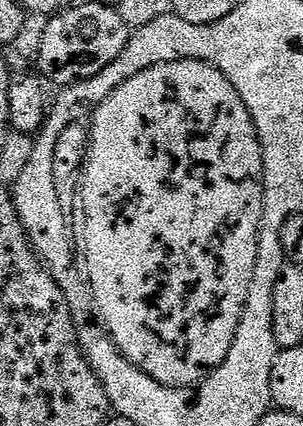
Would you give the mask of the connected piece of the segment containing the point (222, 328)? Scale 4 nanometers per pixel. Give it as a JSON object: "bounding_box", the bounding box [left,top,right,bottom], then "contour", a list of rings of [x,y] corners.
{"bounding_box":[80,59,264,387],"contour":[[[177,59],[171,63],[157,63],[151,67],[142,67],[135,70],[129,77],[123,78],[116,91],[112,92],[99,107],[93,110],[93,121],[94,124],[90,127],[90,133],[88,132],[88,150],[85,164],[80,171],[80,179],[82,177],[82,219],[86,222],[86,225],[81,228],[81,233],[86,236],[89,244],[90,295],[92,300],[94,299],[95,305],[98,306],[97,318],[105,327],[106,332],[110,334],[110,340],[118,346],[125,359],[132,361],[132,365],[136,365],[144,373],[148,373],[148,377],[160,381],[160,385],[165,387],[197,387],[203,379],[209,376],[211,371],[215,371],[228,357],[230,347],[234,343],[234,334],[238,328],[238,322],[242,320],[242,310],[246,304],[248,289],[254,276],[258,230],[262,228],[262,174],[264,173],[262,146],[258,140],[256,125],[252,121],[240,93],[236,93],[236,89],[228,81],[228,77],[224,77],[224,73],[216,70],[211,63],[201,63],[198,59]]]}

